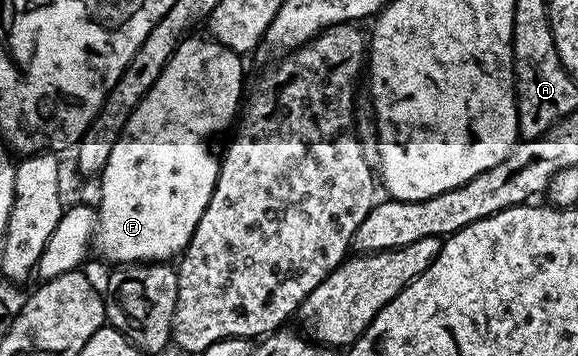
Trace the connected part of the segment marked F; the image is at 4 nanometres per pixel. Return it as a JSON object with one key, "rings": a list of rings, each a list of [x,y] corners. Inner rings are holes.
{"rings":[[[189,35],[181,41],[174,51],[170,63],[166,63],[162,75],[158,75],[154,87],[150,87],[150,91],[142,99],[142,103],[138,103],[134,115],[130,115],[130,119],[118,139],[118,143],[114,143],[114,151],[110,151],[110,159],[106,159],[104,172],[98,178],[98,184],[100,184],[100,205],[98,204],[96,209],[96,233],[92,237],[92,249],[95,256],[97,253],[102,260],[109,261],[109,266],[119,267],[137,263],[168,263],[173,259],[179,258],[190,243],[190,239],[198,227],[198,219],[202,219],[202,211],[206,211],[206,203],[210,203],[210,199],[214,195],[214,187],[218,183],[218,175],[220,174],[221,158],[217,154],[216,157],[212,154],[212,149],[208,146],[208,140],[215,133],[222,132],[231,123],[232,116],[236,113],[236,104],[239,103],[240,92],[244,89],[244,65],[240,62],[243,61],[241,54],[236,53],[233,49],[219,45],[207,36],[195,36]]]}

